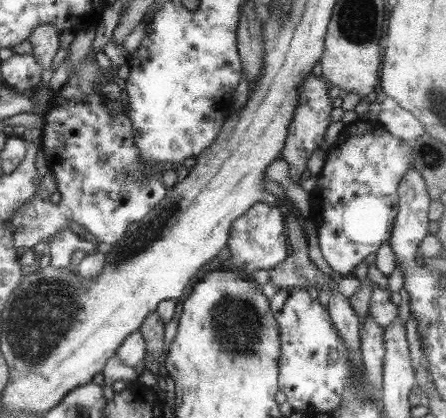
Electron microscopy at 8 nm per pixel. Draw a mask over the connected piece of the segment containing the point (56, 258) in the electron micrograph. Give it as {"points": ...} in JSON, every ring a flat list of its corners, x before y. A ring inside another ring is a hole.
{"points":[[70,228,60,230,47,249,47,252,51,255,49,266,70,268,74,251,82,251,86,255,92,255,92,253,98,253,96,246,94,243,86,241,86,239,74,233,74,231,71,231]]}

